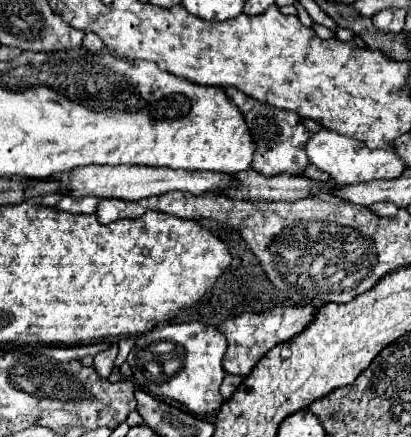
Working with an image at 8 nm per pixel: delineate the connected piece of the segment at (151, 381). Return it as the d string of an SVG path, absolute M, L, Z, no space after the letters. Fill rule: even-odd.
M201 322L189 324L165 324L137 338L135 348L129 352L127 362L133 370L135 384L163 400L175 400L183 404L191 414L205 416L217 412L223 404L219 386L225 370L221 360L227 352L227 338L213 326Z

